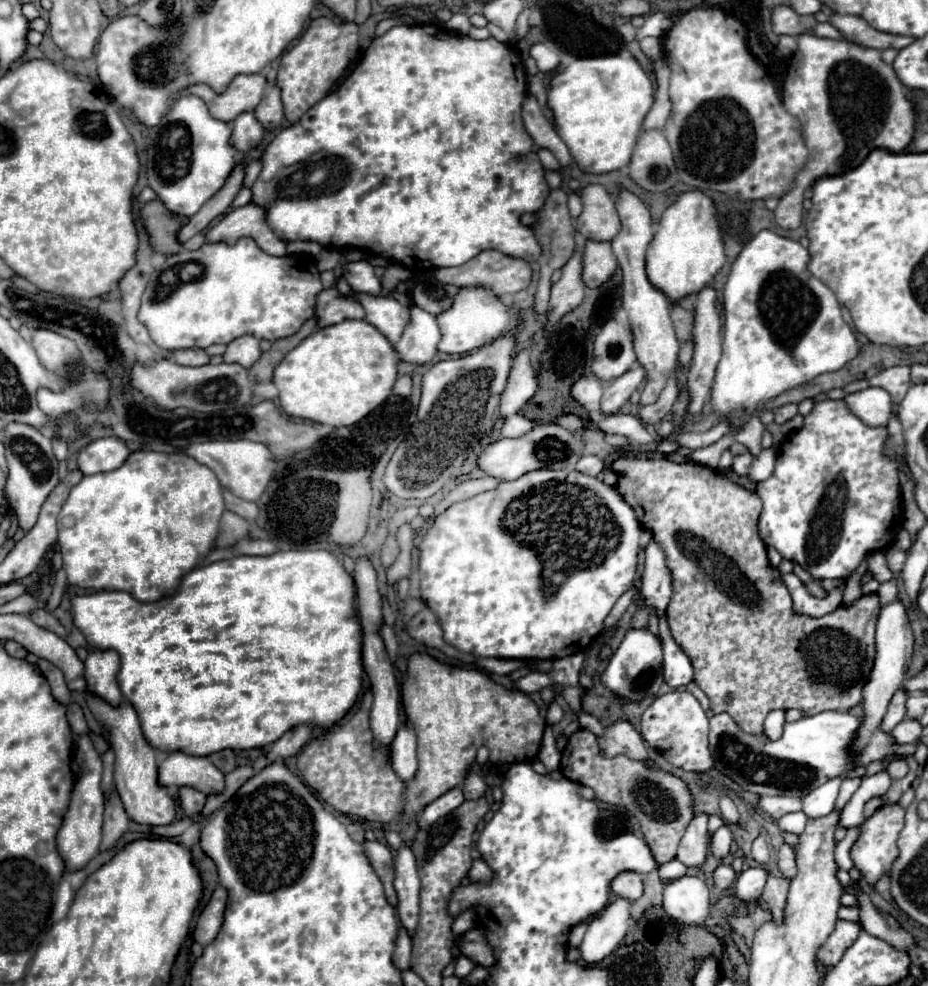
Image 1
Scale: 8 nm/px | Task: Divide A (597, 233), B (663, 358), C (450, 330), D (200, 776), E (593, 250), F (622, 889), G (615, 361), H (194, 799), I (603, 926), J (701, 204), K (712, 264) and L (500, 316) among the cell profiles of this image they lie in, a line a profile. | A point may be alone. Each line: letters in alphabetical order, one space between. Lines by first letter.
A
B
C L
D
E
F
G
H
I
J K

